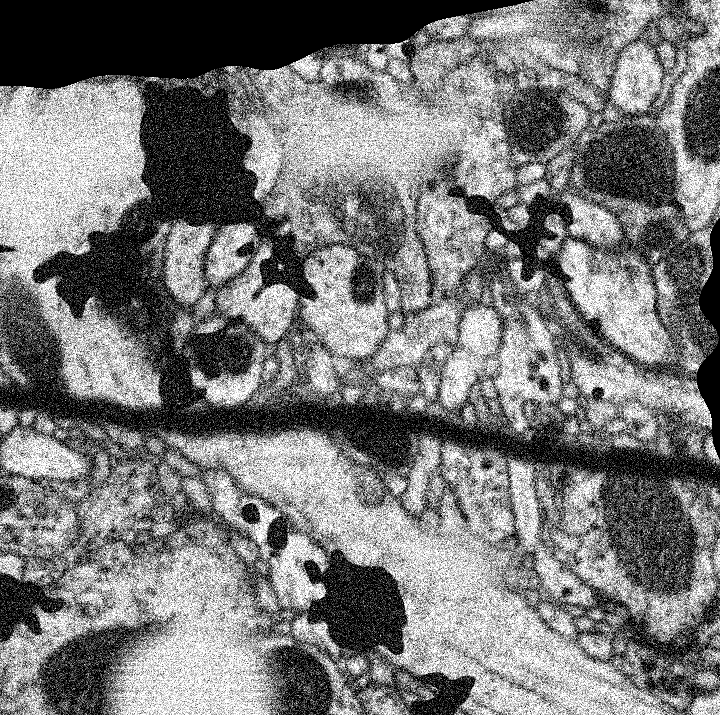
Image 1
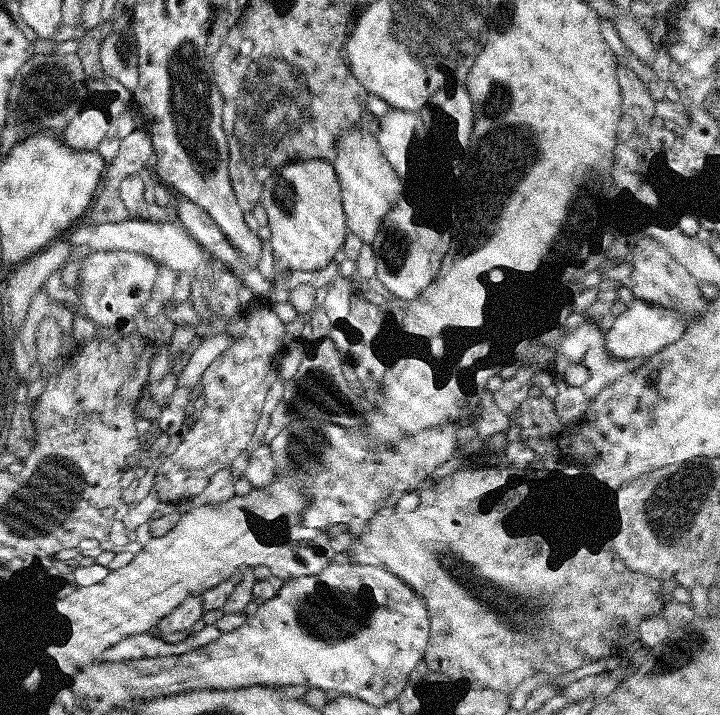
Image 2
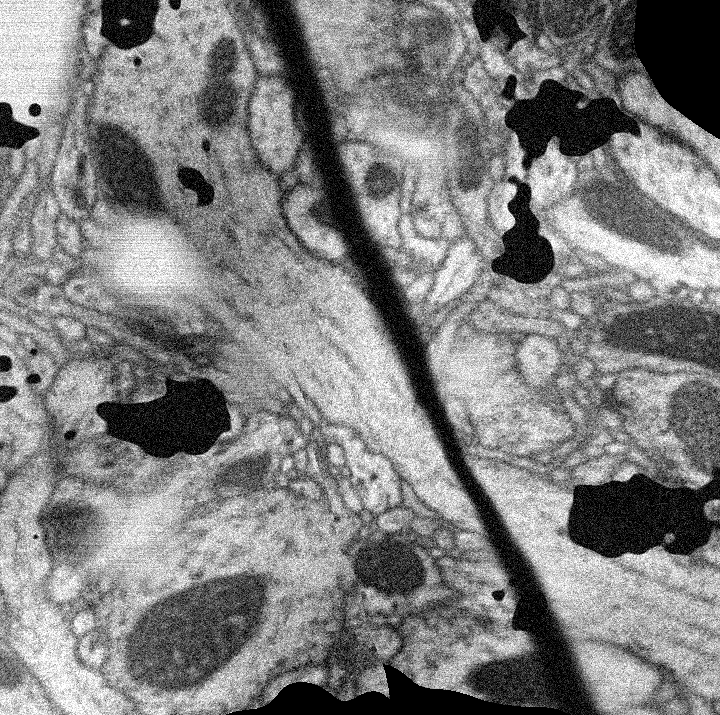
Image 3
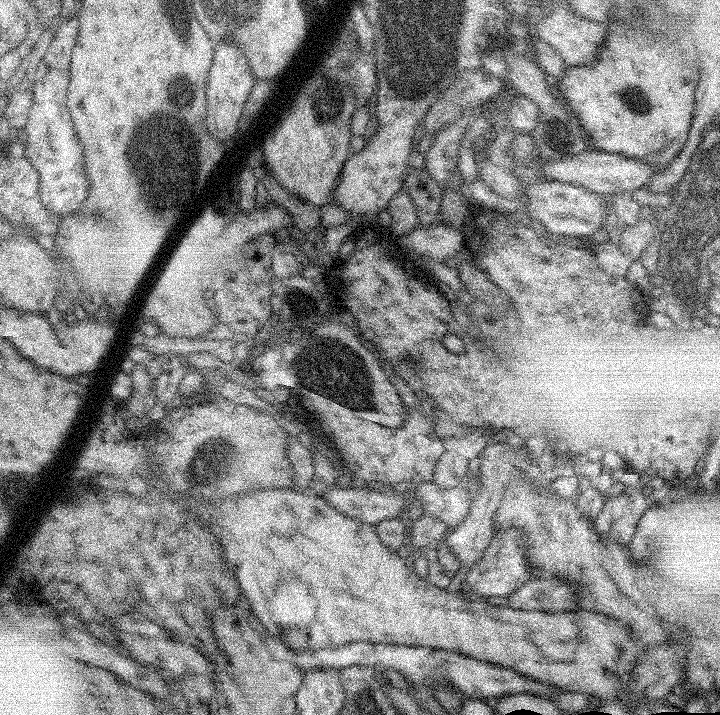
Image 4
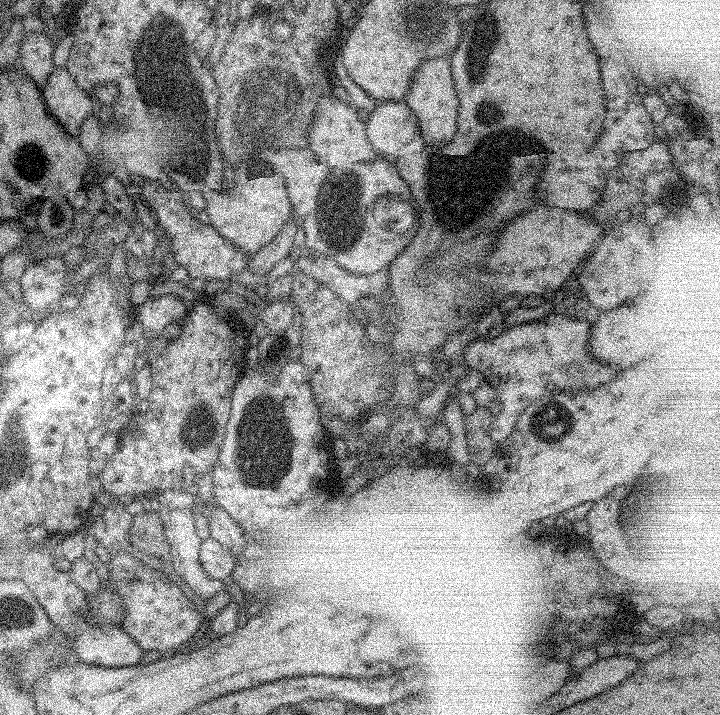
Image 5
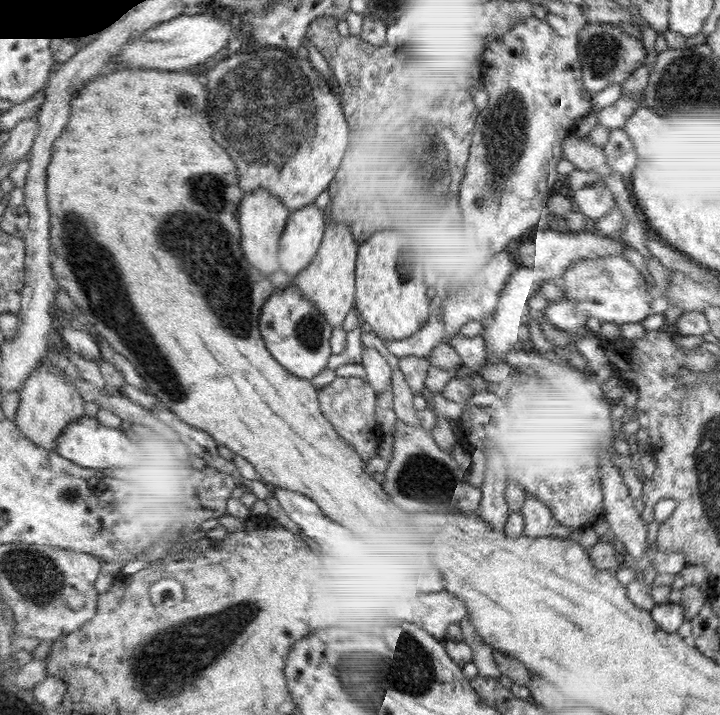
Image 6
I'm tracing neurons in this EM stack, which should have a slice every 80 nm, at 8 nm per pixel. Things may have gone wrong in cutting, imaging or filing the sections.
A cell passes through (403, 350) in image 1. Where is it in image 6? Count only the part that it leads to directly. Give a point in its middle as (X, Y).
(478, 301)

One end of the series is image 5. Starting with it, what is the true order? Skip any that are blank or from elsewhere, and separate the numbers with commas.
5, 4, 2, 6, 1, 3

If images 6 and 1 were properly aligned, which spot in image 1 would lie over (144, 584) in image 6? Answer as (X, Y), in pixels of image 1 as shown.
(69, 592)

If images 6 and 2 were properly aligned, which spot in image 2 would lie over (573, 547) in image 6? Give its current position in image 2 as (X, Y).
(187, 514)

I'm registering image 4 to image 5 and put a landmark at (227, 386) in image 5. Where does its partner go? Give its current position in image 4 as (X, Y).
(355, 316)

